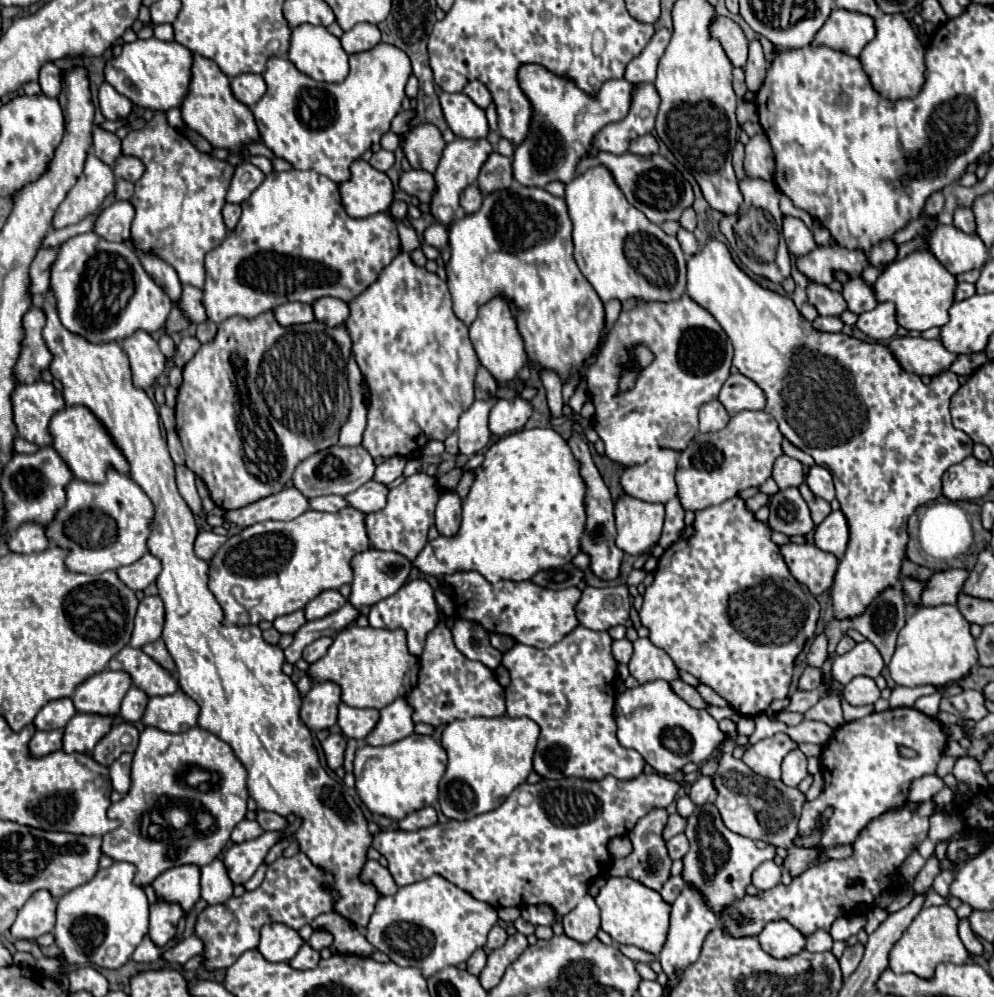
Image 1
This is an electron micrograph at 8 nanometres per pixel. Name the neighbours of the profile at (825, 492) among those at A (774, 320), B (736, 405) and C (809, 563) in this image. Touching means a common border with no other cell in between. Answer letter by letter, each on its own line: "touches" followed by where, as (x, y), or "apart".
A: touches (831, 476)
B: apart
C: apart

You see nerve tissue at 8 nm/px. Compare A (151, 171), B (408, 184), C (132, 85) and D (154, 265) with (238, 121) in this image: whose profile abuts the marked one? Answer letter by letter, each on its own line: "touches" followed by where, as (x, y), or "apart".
A: touches (201, 136)
B: apart
C: touches (188, 82)
D: apart

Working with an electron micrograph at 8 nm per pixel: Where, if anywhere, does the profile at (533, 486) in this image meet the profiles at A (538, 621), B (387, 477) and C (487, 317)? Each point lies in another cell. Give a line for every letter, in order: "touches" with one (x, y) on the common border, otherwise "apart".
A: touches (485, 577)
B: apart
C: apart

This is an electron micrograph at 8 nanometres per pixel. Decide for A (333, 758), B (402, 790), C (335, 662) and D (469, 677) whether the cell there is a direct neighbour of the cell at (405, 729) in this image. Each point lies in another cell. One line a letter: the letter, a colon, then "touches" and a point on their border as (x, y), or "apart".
A: apart
B: touches (390, 742)
C: touches (391, 702)
D: touches (411, 708)

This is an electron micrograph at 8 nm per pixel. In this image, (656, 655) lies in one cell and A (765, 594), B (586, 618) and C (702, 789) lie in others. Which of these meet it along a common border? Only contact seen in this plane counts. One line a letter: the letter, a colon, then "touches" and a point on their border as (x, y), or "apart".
A: touches (665, 652)
B: apart
C: apart

